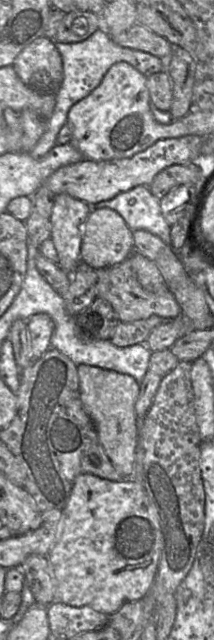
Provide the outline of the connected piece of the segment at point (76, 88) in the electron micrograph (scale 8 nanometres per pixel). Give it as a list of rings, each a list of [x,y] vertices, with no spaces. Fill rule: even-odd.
[[[97,30],[88,39],[78,43],[56,43],[63,62],[63,81],[56,93],[56,106],[48,126],[37,145],[31,150],[34,159],[44,157],[56,145],[61,128],[68,121],[71,107],[87,97],[102,82],[108,70],[118,62],[127,62],[146,77],[166,71],[166,61],[146,52],[122,47],[113,42],[107,30]]]

